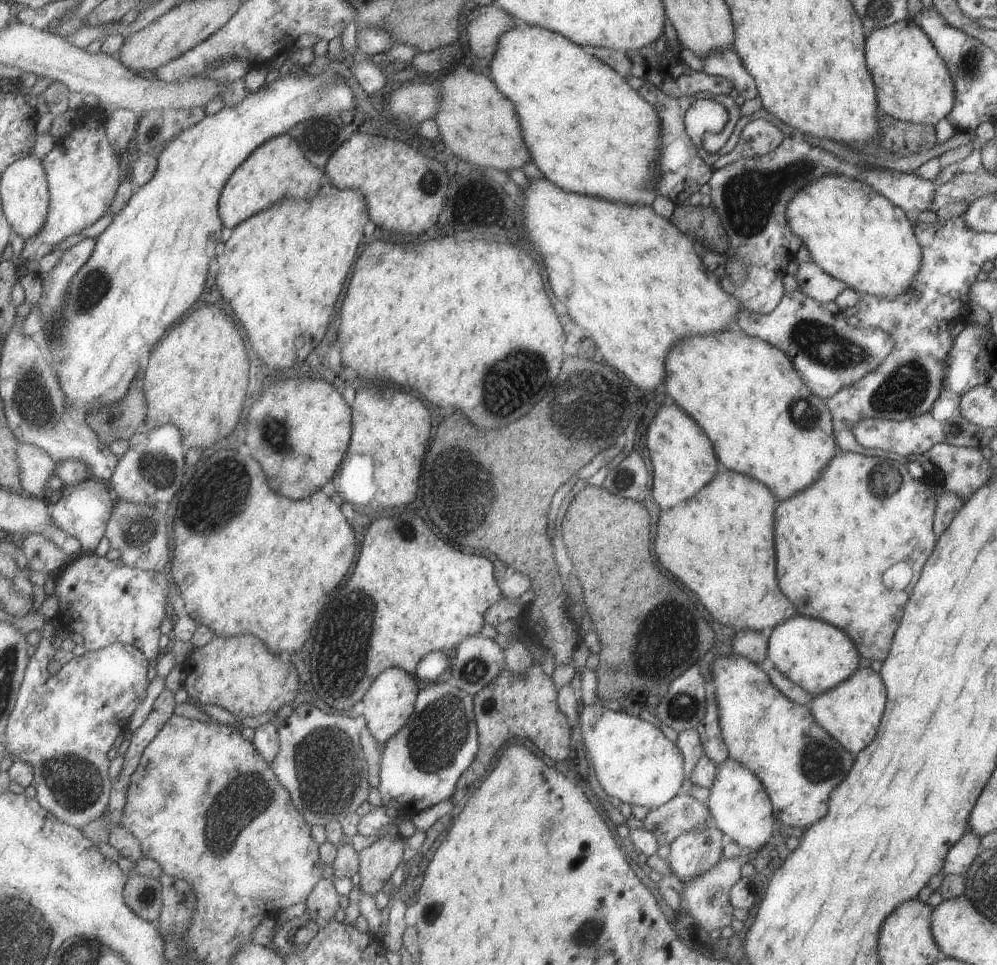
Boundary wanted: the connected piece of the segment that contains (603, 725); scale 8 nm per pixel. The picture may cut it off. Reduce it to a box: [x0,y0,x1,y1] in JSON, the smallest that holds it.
[579,705,687,810]

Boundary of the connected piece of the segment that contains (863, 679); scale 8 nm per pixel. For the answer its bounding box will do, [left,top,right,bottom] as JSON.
[809,668,885,752]

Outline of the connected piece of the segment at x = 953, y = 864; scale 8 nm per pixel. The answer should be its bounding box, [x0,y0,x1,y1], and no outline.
[942,828,980,876]

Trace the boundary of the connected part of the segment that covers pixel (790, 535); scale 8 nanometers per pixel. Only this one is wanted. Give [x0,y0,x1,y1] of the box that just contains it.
[773,452,936,661]

